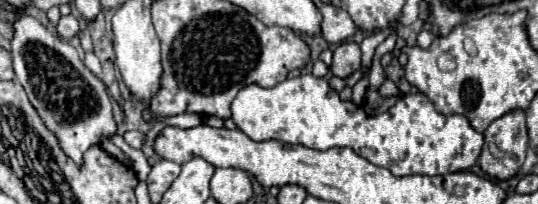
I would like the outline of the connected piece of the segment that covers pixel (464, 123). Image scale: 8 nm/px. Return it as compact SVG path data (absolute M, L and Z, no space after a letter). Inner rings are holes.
M300 74L274 88L256 84L242 88L232 102L232 120L256 142L280 140L312 150L348 146L368 162L388 168L394 176L436 176L468 170L476 164L484 144L484 136L476 132L464 116L444 116L436 112L434 104L420 92L402 96L384 114L366 114L366 110L352 100L342 100L326 78L312 74Z

